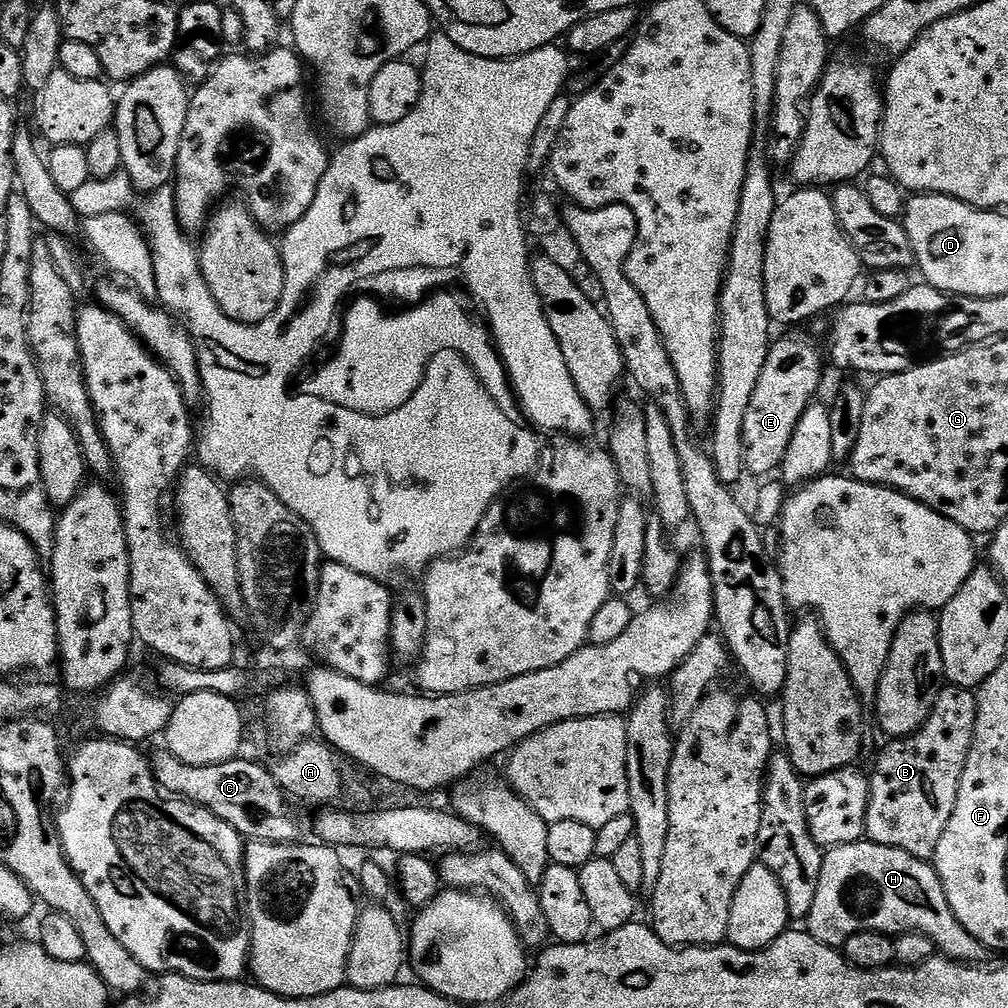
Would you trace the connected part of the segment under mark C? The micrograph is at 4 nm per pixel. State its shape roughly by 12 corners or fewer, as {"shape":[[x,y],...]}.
{"shape":[[151,753],[165,793],[245,841],[295,844],[300,820],[267,767]]}

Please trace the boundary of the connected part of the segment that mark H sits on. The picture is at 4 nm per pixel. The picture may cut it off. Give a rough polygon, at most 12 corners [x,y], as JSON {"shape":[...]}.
{"shape":[[867,838],[824,852],[806,930],[921,932],[950,960],[989,948],[929,861]]}

